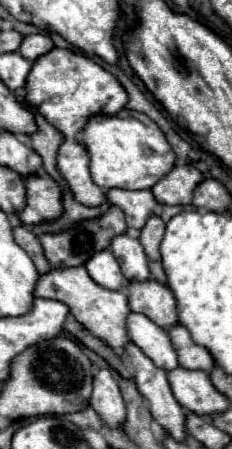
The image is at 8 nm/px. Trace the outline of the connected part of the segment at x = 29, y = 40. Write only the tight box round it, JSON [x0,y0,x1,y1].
[19,33,55,61]

